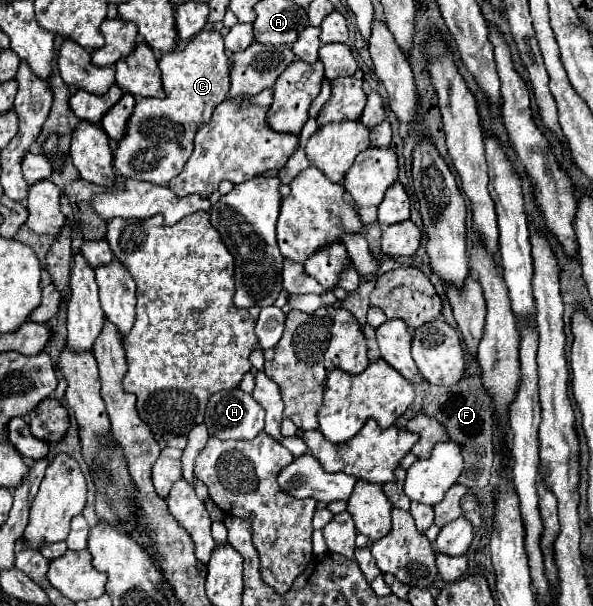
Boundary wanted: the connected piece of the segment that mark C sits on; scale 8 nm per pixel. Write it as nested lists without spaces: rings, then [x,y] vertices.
[[[201,30],[183,50],[165,52],[159,68],[167,96],[137,100],[125,134],[117,140],[113,166],[123,178],[167,186],[191,158],[193,136],[199,126],[211,118],[213,110],[229,94],[229,58],[225,56],[223,36],[217,30]]]

